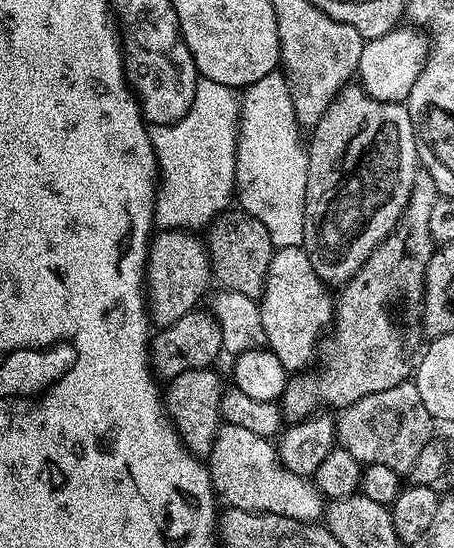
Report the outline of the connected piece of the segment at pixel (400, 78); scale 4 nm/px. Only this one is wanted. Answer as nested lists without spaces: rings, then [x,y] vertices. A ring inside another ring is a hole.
[[[398,28],[365,43],[355,74],[359,85],[375,100],[404,103],[415,80],[419,80],[419,72],[429,55],[430,39],[416,29],[408,29]]]

